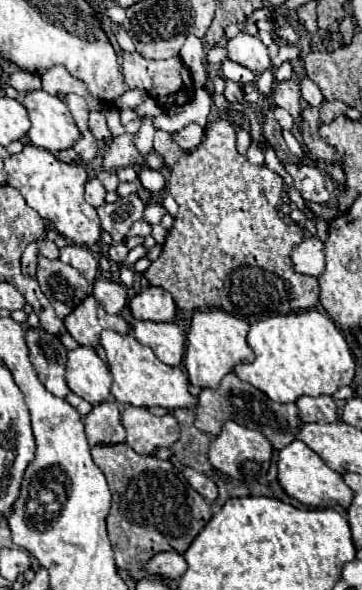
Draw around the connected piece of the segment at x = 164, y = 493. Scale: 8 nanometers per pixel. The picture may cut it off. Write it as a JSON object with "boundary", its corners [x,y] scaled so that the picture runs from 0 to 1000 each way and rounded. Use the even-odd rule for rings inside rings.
{"boundary":[[[262,753],[251,759],[251,773],[262,786],[285,797],[307,837],[312,837],[312,854],[307,868],[296,875],[296,905],[307,915],[307,925],[318,932],[318,956],[323,963],[340,966],[390,966],[417,942],[434,936],[494,936],[506,939],[522,922],[539,915],[539,908],[561,898],[561,892],[577,885],[588,875],[583,858],[572,847],[539,834],[511,807],[461,780],[439,780],[428,773],[390,773],[373,769],[351,753]]]}

